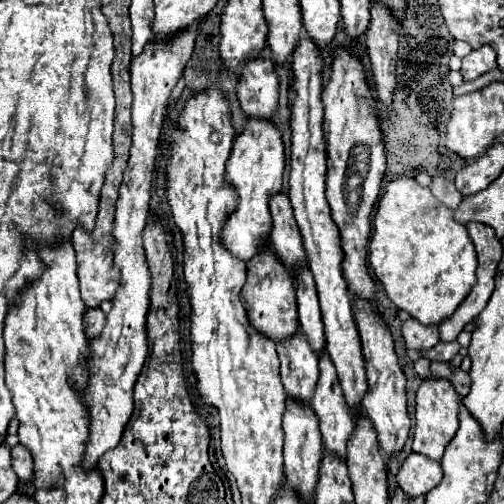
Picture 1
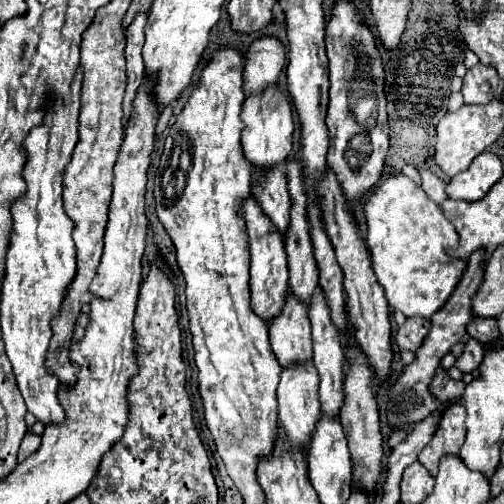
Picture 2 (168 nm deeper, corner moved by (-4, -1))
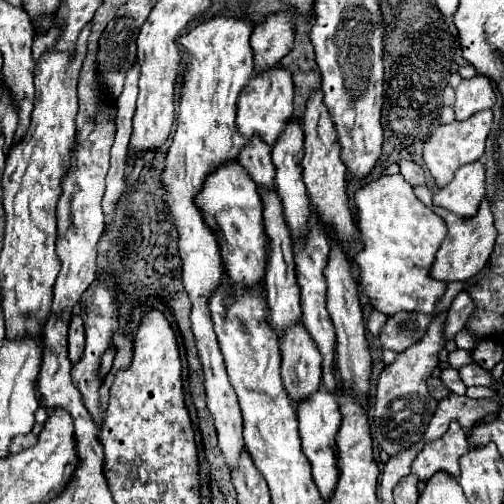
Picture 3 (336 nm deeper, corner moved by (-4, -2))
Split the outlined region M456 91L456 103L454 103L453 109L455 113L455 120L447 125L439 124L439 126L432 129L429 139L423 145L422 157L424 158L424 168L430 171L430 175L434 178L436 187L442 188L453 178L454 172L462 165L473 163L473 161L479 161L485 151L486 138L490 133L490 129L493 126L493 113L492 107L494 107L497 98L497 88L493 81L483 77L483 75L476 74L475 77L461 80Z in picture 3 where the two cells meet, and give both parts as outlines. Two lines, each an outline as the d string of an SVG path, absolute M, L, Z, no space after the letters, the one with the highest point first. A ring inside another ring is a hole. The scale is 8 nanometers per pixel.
M476 74L475 77L461 80L455 91L453 109L455 120L458 121L465 121L482 110L491 110L497 101L495 84L483 75Z
M482 110L465 121L454 120L447 125L439 124L432 129L429 139L423 145L424 168L430 171L436 187L442 188L453 178L454 172L462 165L479 161L485 151L486 138L493 126L492 110Z

